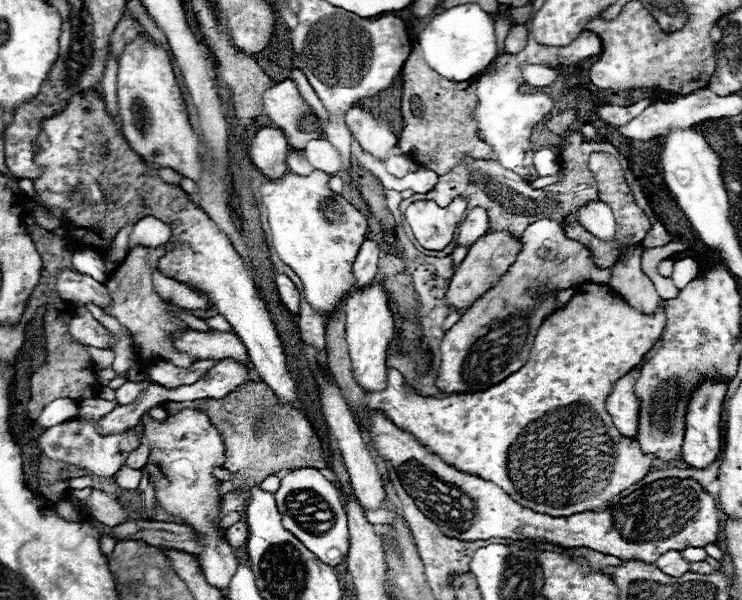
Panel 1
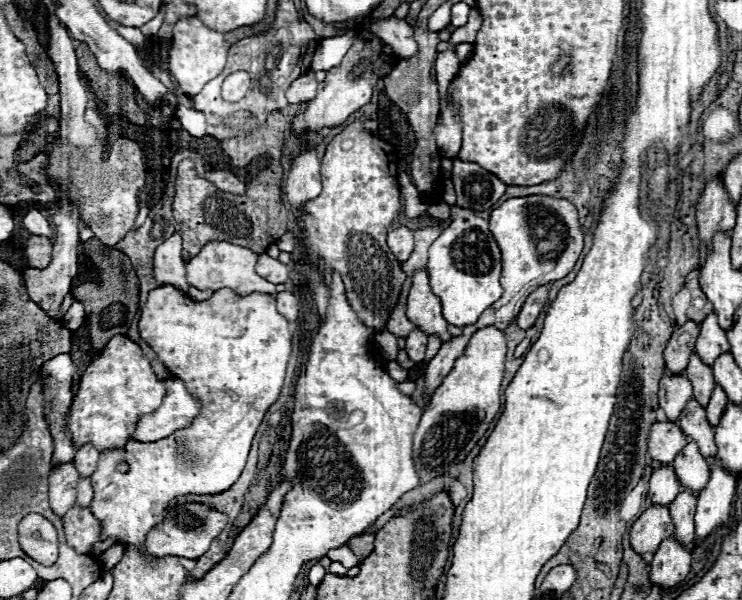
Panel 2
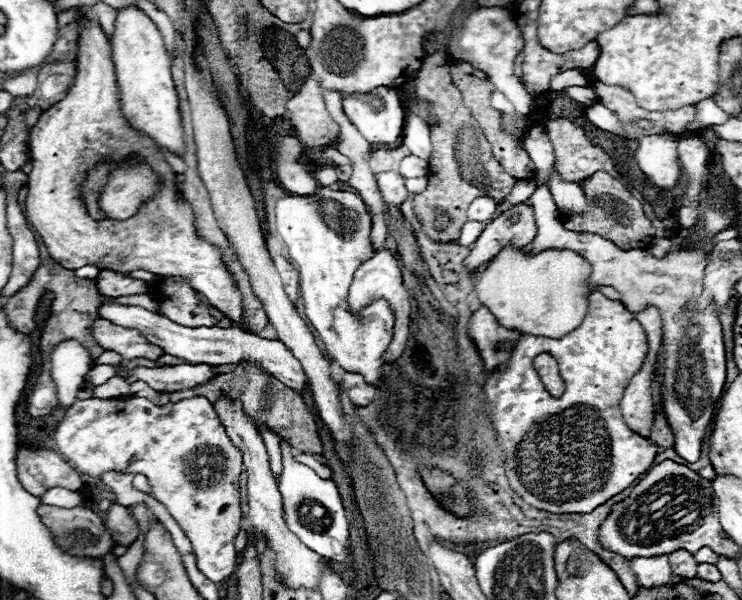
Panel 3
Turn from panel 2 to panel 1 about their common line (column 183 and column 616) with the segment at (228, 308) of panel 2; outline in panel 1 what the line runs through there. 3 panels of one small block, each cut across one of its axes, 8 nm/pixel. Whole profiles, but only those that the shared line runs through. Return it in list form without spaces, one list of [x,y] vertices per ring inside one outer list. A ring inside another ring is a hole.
[[[586,282],[586,284],[580,284],[574,292],[574,296],[570,298],[570,302],[566,304],[566,308],[562,310],[556,310],[554,314],[550,314],[542,328],[538,330],[536,338],[534,338],[534,344],[532,344],[532,350],[530,350],[530,358],[528,362],[514,374],[510,374],[506,380],[502,380],[500,384],[484,390],[484,392],[476,392],[476,394],[466,394],[466,396],[444,396],[444,398],[434,398],[434,396],[420,396],[416,394],[408,384],[406,380],[402,378],[402,374],[394,368],[388,368],[388,388],[382,390],[382,392],[374,392],[374,394],[368,394],[366,398],[366,404],[370,410],[382,410],[386,416],[390,416],[390,420],[402,430],[402,432],[410,432],[428,452],[440,456],[442,462],[446,462],[448,466],[454,466],[456,470],[460,472],[466,472],[466,474],[472,474],[472,476],[478,476],[486,482],[494,482],[498,488],[502,488],[514,502],[534,510],[534,512],[540,512],[540,514],[550,514],[550,516],[572,516],[572,514],[580,514],[580,512],[592,512],[592,510],[598,510],[600,506],[604,506],[608,500],[612,500],[614,496],[618,496],[620,492],[628,490],[632,484],[640,482],[654,466],[654,456],[646,456],[642,454],[640,450],[640,444],[634,440],[634,438],[626,438],[622,436],[616,428],[614,428],[614,422],[610,418],[610,414],[606,412],[606,396],[610,394],[610,388],[614,386],[614,382],[618,378],[622,378],[626,372],[630,372],[638,362],[640,358],[654,346],[654,342],[658,340],[658,336],[662,334],[666,326],[666,300],[658,300],[658,310],[654,314],[642,314],[638,312],[636,308],[632,308],[618,292],[614,292],[608,284],[594,284],[594,282]],[[532,422],[532,434],[522,434],[524,428]]]

